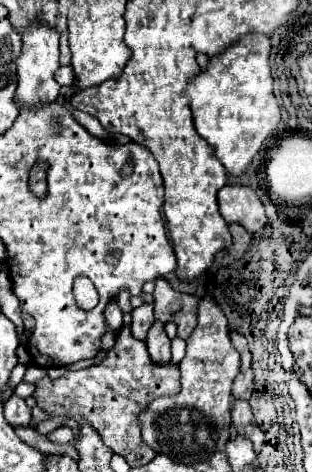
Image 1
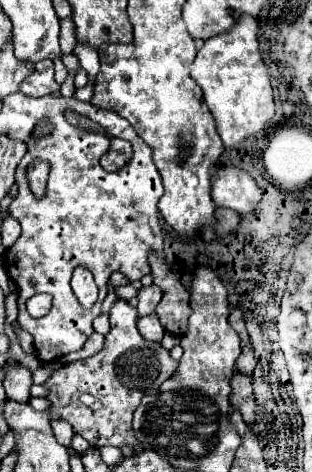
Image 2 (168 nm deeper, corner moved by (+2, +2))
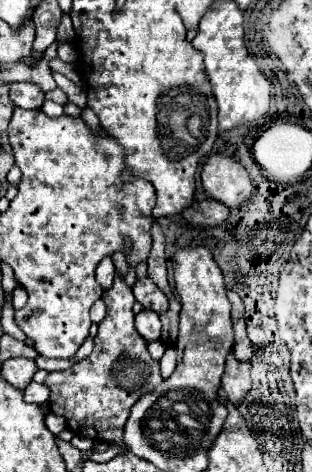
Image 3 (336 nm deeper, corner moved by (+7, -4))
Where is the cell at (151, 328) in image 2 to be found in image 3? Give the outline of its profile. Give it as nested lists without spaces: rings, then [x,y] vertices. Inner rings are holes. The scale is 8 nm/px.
[[[142,310],[140,314],[136,314],[136,330],[138,330],[138,334],[146,342],[158,340],[160,338],[160,320],[158,320],[158,314],[154,314],[150,310]]]

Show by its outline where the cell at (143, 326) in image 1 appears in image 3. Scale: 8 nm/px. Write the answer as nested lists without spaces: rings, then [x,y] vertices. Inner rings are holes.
[[[142,278],[142,280],[136,280],[134,288],[132,288],[136,300],[146,308],[146,310],[152,310],[152,312],[164,312],[168,308],[168,300],[164,296],[164,292],[150,280],[150,278]]]

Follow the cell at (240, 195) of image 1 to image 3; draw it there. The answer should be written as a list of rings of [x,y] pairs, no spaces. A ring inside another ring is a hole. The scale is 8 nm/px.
[[[220,154],[208,156],[200,178],[206,196],[228,208],[244,204],[254,190],[248,172],[232,158]]]

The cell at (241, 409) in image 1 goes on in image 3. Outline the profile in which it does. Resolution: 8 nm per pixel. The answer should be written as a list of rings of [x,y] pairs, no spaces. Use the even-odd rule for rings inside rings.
[[[232,354],[226,358],[226,372],[222,376],[222,390],[228,400],[240,406],[242,398],[250,392],[250,362],[238,362]]]

